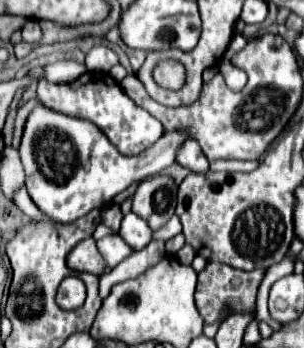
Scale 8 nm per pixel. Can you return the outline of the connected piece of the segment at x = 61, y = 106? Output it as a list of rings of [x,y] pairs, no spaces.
[[[85,73],[73,83],[61,83],[61,85],[39,81],[37,99],[47,109],[95,123],[121,155],[143,153],[165,132],[161,121],[151,117],[145,109],[137,107],[109,73]]]

